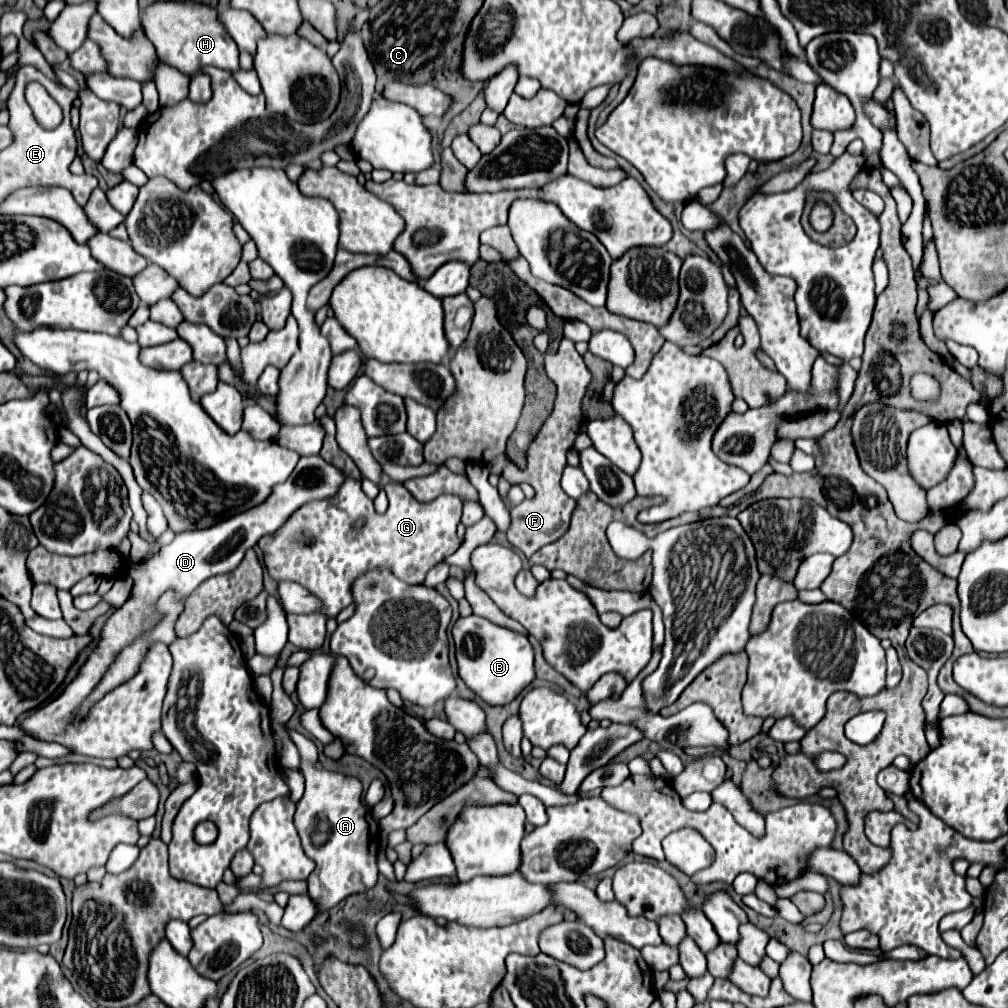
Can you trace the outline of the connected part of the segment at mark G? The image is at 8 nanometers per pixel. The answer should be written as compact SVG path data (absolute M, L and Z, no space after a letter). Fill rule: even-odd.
M346 479L336 497L302 505L284 527L258 541L268 575L274 581L296 581L324 601L322 613L294 615L288 619L288 639L298 649L316 651L322 647L326 617L336 617L352 603L352 585L358 575L388 567L390 573L402 575L402 579L410 583L414 565L436 565L460 547L456 527L462 515L462 501L458 497L440 495L432 503L418 503L402 483L388 483L388 499L388 511L378 515L372 501L360 489L360 481ZM358 519L366 519L366 525L354 527Z

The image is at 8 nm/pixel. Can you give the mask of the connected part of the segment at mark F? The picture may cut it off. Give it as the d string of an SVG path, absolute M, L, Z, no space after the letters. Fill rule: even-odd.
M566 337L562 339L558 353L546 355L546 357L554 357L556 365L560 365L560 367L556 367L552 361L546 361L546 375L554 381L556 391L558 391L556 401L554 401L554 409L526 451L526 461L528 461L526 469L518 469L514 463L508 463L502 471L502 475L510 483L524 483L526 481L536 491L532 499L524 499L518 507L514 507L510 511L512 513L512 525L508 527L508 541L512 543L512 547L520 547L520 551L528 559L538 549L542 549L544 545L558 541L570 525L570 517L572 517L572 511L576 507L576 501L564 493L564 489L560 487L560 477L562 477L562 469L566 465L566 449L572 447L576 435L580 433L580 425L584 423L584 415L580 409L582 389L578 389L578 377L590 377L590 371L586 369L582 355L576 351L574 343ZM564 375L578 375L578 377L564 377Z

